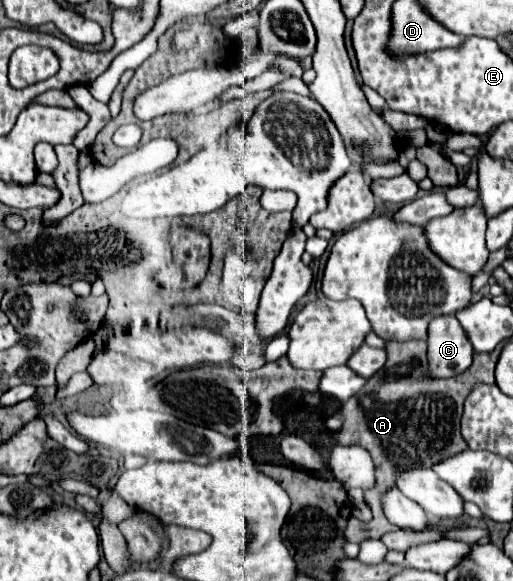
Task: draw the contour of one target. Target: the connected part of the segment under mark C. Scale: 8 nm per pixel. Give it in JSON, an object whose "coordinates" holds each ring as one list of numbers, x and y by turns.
{"coordinates":[[438,316,428,326,428,376,456,376,472,364,474,348,460,322,452,316]]}

